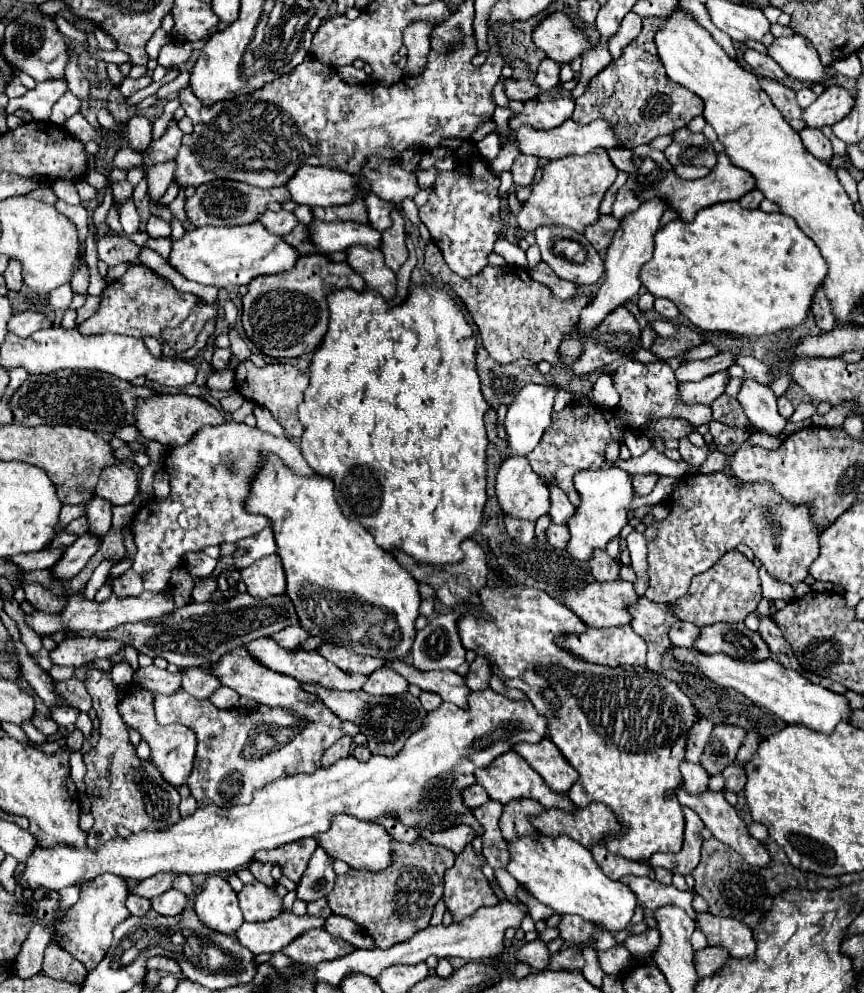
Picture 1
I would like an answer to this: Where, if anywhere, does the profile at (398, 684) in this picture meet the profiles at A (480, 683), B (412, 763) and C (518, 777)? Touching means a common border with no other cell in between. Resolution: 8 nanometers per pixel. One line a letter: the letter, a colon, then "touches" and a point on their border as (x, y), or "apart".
A: apart
B: apart
C: apart

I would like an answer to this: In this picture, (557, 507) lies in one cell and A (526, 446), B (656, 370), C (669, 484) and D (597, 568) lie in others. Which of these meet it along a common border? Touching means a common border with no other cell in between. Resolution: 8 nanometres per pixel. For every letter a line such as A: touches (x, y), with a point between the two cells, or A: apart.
A: apart
B: touches (563, 492)
C: apart
D: apart

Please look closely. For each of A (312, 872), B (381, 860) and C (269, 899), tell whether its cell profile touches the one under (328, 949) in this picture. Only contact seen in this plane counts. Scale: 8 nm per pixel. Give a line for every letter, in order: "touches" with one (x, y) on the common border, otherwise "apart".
A: apart
B: apart
C: apart

